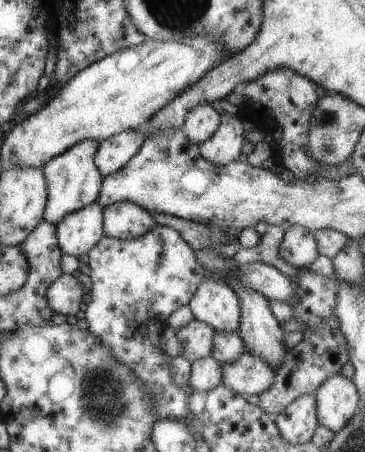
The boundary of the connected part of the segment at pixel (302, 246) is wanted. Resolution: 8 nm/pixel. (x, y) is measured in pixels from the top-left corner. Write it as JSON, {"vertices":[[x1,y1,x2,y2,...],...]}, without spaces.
{"vertices":[[300,225,286,228,282,240,278,244,276,254,284,264,289,264,296,270,300,270,300,268,306,269,306,266,310,268,312,262,319,255,313,234]]}

